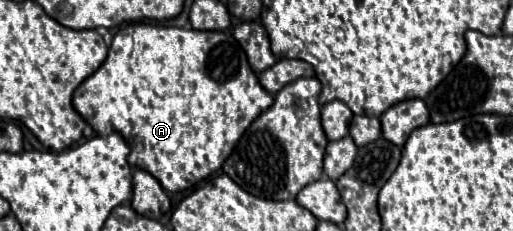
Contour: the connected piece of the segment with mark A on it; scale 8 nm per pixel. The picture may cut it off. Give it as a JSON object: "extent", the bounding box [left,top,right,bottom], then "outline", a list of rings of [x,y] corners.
{"extent":[73,22,273,192],"outline":[[[131,22],[121,28],[109,46],[107,60],[93,72],[73,94],[75,110],[101,136],[111,132],[123,134],[131,148],[129,164],[147,170],[167,192],[191,188],[201,178],[205,180],[223,166],[233,152],[241,134],[251,122],[273,104],[269,94],[251,70],[245,52],[229,32],[201,32],[193,28],[155,26]]]}

